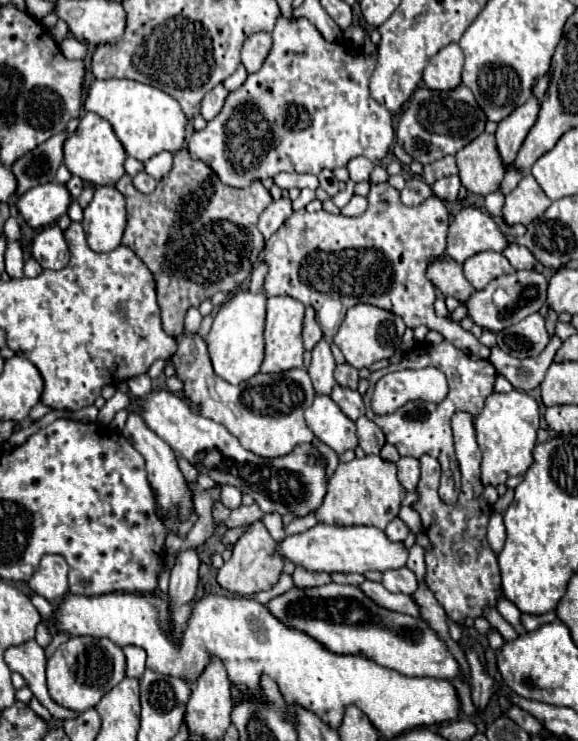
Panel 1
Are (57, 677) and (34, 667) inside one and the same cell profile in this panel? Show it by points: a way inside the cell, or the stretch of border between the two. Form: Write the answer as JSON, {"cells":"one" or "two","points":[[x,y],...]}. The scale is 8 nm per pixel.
{"cells":"two","points":[[47,657],[45,675],[52,700],[60,704],[60,706],[64,706],[64,708],[69,708],[79,713]]}

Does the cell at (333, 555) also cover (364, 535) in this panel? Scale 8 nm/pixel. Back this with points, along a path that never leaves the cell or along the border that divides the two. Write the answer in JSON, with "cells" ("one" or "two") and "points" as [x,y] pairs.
{"cells":"one","points":[[325,552]]}

